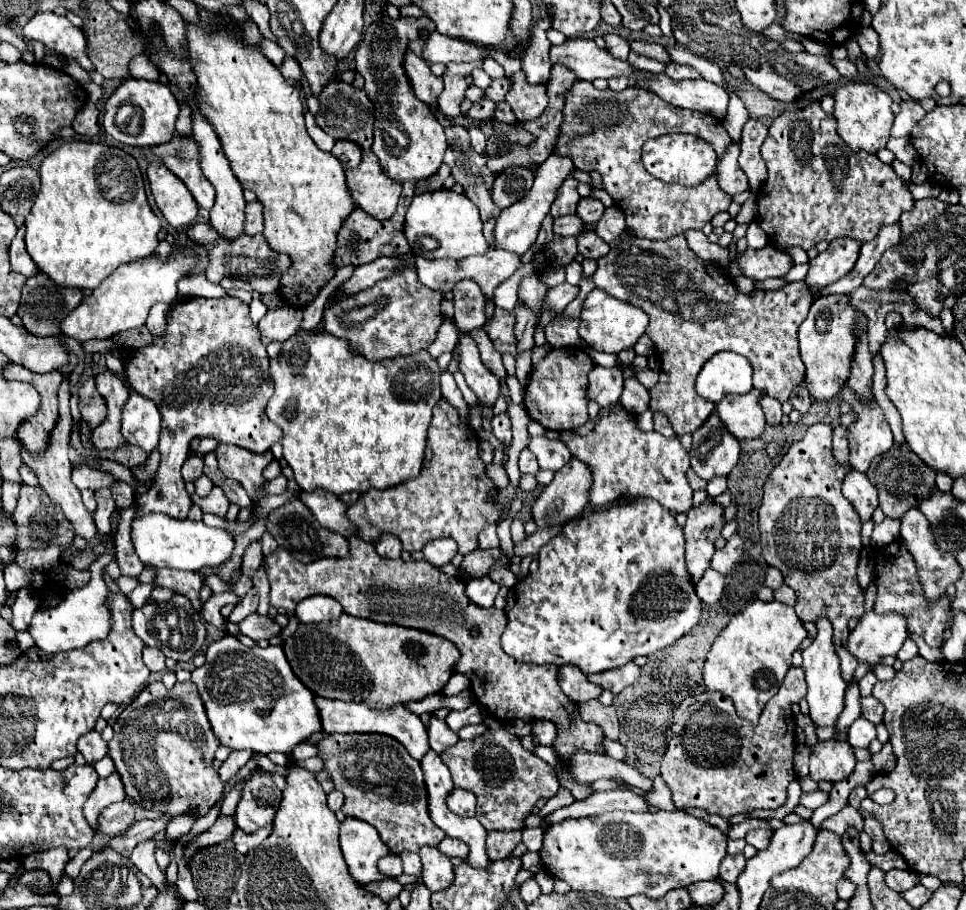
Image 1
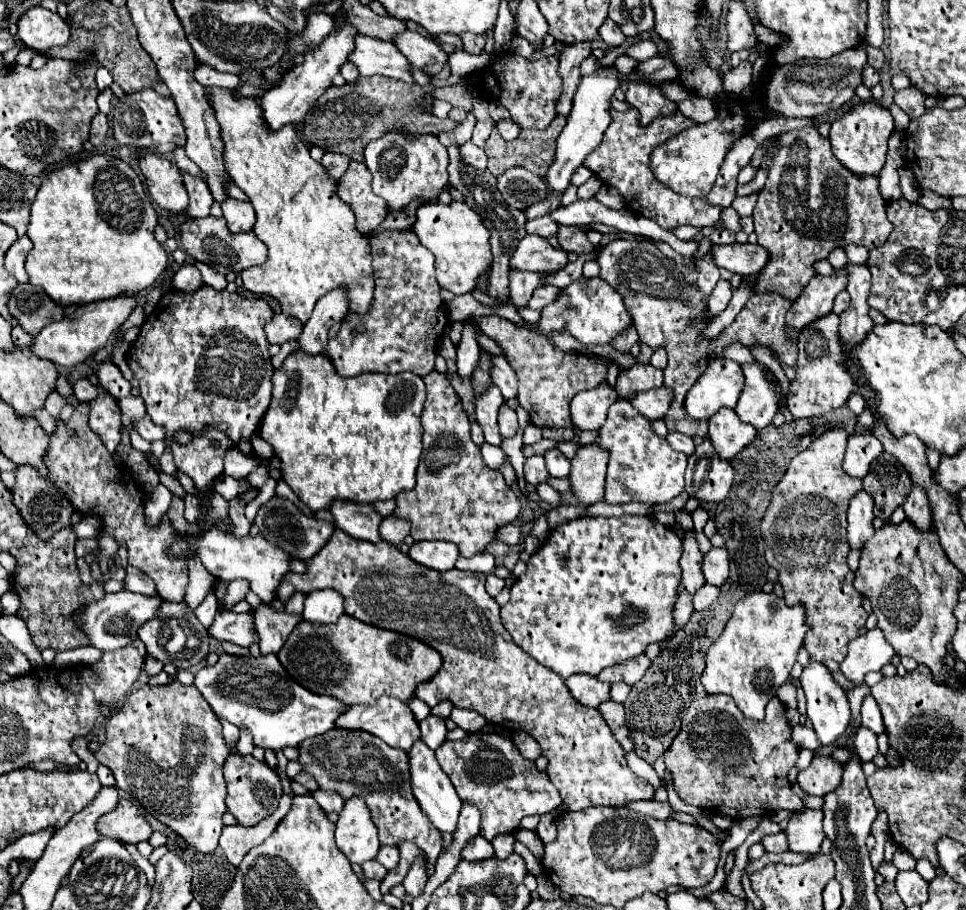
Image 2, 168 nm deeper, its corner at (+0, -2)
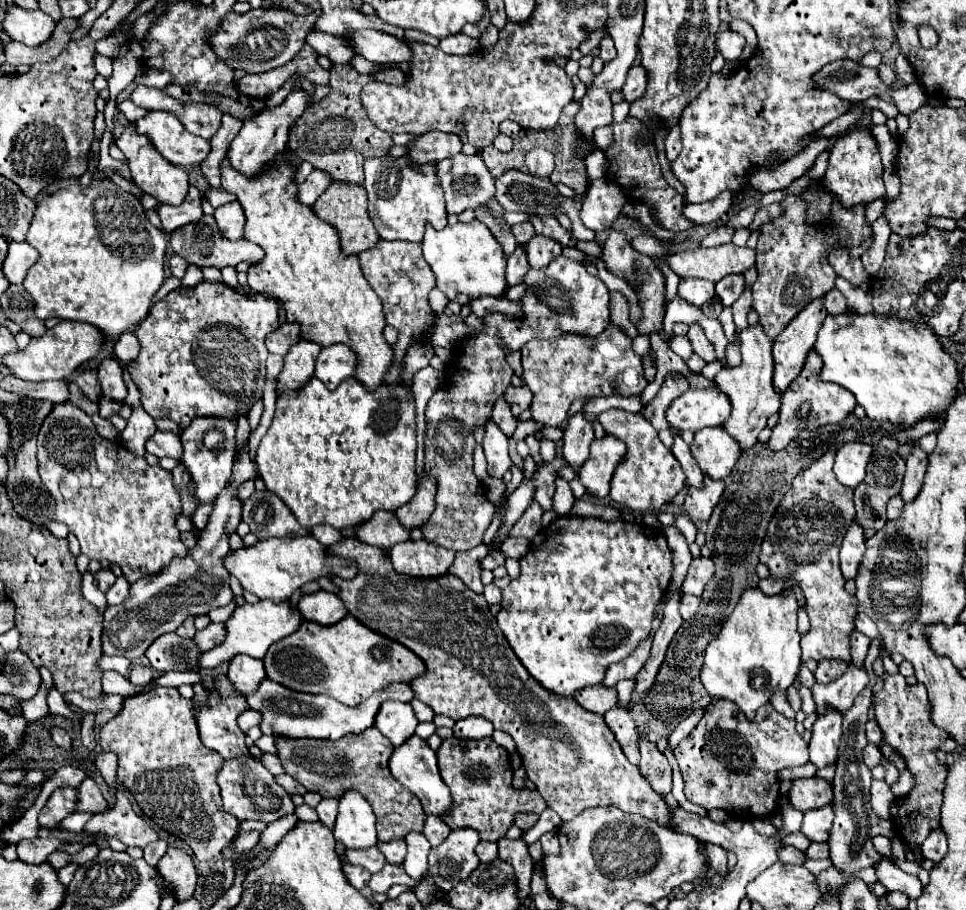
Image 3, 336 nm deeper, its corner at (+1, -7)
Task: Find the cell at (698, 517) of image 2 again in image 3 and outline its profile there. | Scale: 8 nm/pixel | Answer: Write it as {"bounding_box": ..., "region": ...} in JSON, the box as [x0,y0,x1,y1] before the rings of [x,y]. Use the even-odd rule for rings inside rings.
{"bounding_box":[674,515,696,545],"region":[[[678,515],[676,521],[674,521],[674,527],[686,537],[688,545],[694,543],[694,537],[696,537],[696,527],[692,523],[692,519],[688,519],[688,515]]]}

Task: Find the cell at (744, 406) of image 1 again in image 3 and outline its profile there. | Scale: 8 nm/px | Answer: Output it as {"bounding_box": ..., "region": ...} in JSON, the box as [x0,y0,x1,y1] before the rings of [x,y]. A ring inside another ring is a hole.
{"bounding_box":[690,427,742,481],"region":[[[724,427],[696,431],[690,451],[700,471],[714,481],[728,477],[742,453],[740,447],[736,447],[736,441],[724,431]]]}

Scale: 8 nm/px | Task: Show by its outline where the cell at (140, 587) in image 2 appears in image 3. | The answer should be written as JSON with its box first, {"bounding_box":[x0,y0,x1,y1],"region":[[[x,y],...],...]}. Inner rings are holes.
{"bounding_box":[106,577,130,605],"region":[[[118,577],[116,583],[110,587],[110,591],[106,593],[108,605],[118,605],[118,603],[122,603],[122,601],[128,597],[128,589],[130,589],[128,581],[126,581],[124,577]]]}

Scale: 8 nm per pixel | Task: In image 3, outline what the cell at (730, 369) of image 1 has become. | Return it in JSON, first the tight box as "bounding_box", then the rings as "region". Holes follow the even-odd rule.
{"bounding_box":[666,389,730,431],"region":[[[688,389],[674,399],[666,411],[672,429],[700,431],[704,427],[722,425],[728,419],[730,401],[718,389]]]}

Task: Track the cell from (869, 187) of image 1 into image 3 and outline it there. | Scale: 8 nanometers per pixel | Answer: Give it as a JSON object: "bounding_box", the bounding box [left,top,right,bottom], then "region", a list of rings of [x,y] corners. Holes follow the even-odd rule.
{"bounding_box":[752,193,872,337],"region":[[[828,193],[832,197],[832,215],[830,215],[830,225],[826,227],[812,227],[806,223],[806,205],[804,201],[796,195],[796,197],[786,197],[782,201],[784,207],[784,215],[762,225],[760,227],[760,237],[758,237],[758,245],[756,245],[756,269],[758,269],[758,279],[752,285],[752,293],[754,293],[754,309],[760,315],[760,323],[766,331],[766,335],[776,337],[778,333],[782,333],[786,329],[786,325],[814,299],[822,297],[824,293],[828,293],[832,289],[832,267],[828,265],[828,247],[834,247],[836,243],[846,243],[848,247],[856,247],[860,245],[864,239],[868,239],[872,235],[872,227],[866,223],[864,219],[864,207],[854,207],[852,211],[844,211],[844,207],[840,207],[840,203],[836,203],[836,195]]]}

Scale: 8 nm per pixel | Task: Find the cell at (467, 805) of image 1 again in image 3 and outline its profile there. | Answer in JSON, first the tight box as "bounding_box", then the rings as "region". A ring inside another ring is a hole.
{"bounding_box":[428,829,480,889],"region":[[[456,829],[450,831],[448,839],[430,849],[428,855],[428,875],[440,889],[454,889],[456,883],[466,881],[468,875],[480,865],[474,847],[480,843],[476,831]]]}

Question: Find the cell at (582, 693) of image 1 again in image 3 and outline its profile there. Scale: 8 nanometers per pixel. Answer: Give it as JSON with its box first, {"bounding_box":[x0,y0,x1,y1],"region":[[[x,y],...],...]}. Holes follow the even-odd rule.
{"bounding_box":[574,685,618,715],"region":[[[596,685],[596,687],[586,687],[584,691],[578,691],[574,695],[576,703],[584,707],[586,711],[604,715],[618,703],[616,687],[606,687],[606,685]]]}

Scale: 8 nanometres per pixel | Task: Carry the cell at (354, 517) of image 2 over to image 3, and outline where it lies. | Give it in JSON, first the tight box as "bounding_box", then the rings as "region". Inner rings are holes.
{"bounding_box":[356,511,410,549],"region":[[[378,511],[364,527],[356,527],[356,535],[360,541],[380,547],[380,549],[390,549],[396,543],[408,541],[410,539],[410,529],[406,529],[394,513],[388,511]]]}

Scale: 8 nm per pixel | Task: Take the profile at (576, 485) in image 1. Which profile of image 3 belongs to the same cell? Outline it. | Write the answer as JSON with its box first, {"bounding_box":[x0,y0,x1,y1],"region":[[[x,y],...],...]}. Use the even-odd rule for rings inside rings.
{"bounding_box":[578,435,626,497],"region":[[[606,435],[604,439],[594,439],[590,447],[590,457],[584,467],[580,467],[578,475],[588,493],[596,497],[606,497],[610,493],[610,479],[626,457],[626,443],[620,439]]]}

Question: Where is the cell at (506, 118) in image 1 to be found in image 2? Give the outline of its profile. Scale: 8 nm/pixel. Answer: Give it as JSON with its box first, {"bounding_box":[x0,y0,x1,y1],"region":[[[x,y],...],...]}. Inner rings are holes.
{"bounding_box":[497,120,521,140],"region":[[[499,120],[499,122],[497,122],[497,130],[499,130],[499,134],[501,134],[505,140],[513,140],[513,138],[517,138],[519,132],[521,132],[521,128],[519,128],[513,120]]]}

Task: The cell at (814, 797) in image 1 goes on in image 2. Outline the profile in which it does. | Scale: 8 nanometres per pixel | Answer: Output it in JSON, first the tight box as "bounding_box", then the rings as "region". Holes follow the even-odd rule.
{"bounding_box":[663,694,805,820],"region":[[[707,694],[707,696],[697,698],[697,700],[693,700],[693,702],[689,704],[685,716],[681,718],[681,730],[679,730],[679,734],[673,738],[673,742],[671,742],[671,746],[667,748],[667,752],[665,752],[663,758],[665,758],[665,766],[667,766],[667,770],[669,770],[669,776],[671,776],[671,780],[673,780],[673,788],[675,788],[677,796],[679,796],[683,802],[693,804],[693,806],[697,806],[697,808],[701,808],[701,810],[711,810],[711,812],[729,816],[729,818],[733,818],[733,820],[743,820],[743,818],[749,818],[749,816],[765,816],[765,814],[775,812],[775,810],[791,810],[791,812],[805,810],[805,804],[801,802],[801,798],[791,792],[791,784],[789,784],[789,778],[787,778],[789,770],[793,768],[793,764],[795,764],[795,760],[797,760],[797,754],[799,754],[799,748],[791,742],[791,726],[789,726],[787,716],[785,716],[785,706],[781,704],[779,698],[771,698],[771,700],[769,700],[765,718],[763,718],[761,722],[757,722],[757,720],[747,720],[747,718],[741,714],[741,710],[735,706],[735,702],[733,702],[731,696],[725,696],[725,694]]]}

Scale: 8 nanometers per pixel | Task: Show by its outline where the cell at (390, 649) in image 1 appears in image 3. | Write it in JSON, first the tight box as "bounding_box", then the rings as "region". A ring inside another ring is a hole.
{"bounding_box":[262,615,424,707],"region":[[[352,615],[330,627],[304,621],[288,639],[272,643],[262,661],[268,679],[274,683],[300,693],[324,693],[350,707],[362,703],[374,691],[390,683],[410,683],[416,675],[424,673],[424,663],[420,663],[412,651],[368,629]]]}

